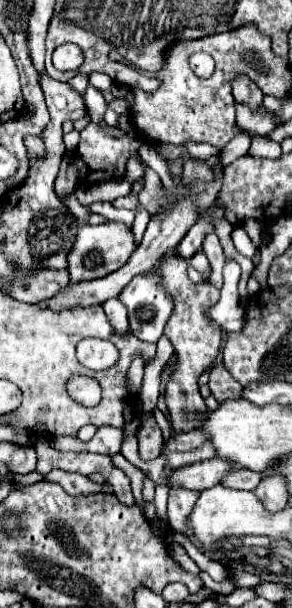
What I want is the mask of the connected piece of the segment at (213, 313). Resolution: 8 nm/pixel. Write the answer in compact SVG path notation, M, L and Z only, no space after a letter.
M227 258L223 266L223 288L219 300L207 310L207 318L225 330L227 334L241 332L245 326L245 310L239 306L239 292L237 292L237 282L241 276L241 266L233 260Z

